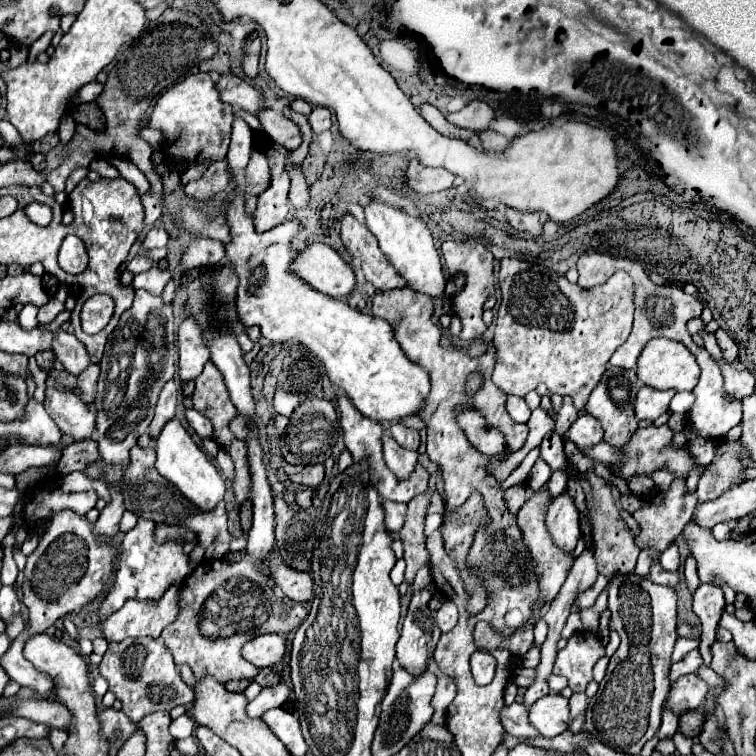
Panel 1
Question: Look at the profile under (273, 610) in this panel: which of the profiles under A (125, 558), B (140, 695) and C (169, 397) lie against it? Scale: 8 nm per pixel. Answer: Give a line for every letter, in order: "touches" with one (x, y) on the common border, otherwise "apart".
A: touches (188, 576)
B: touches (170, 653)
C: apart

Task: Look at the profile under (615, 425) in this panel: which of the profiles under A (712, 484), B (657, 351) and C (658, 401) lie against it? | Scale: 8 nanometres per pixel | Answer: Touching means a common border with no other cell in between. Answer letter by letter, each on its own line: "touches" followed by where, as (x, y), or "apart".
A: apart
B: touches (637, 377)
C: touches (633, 404)

